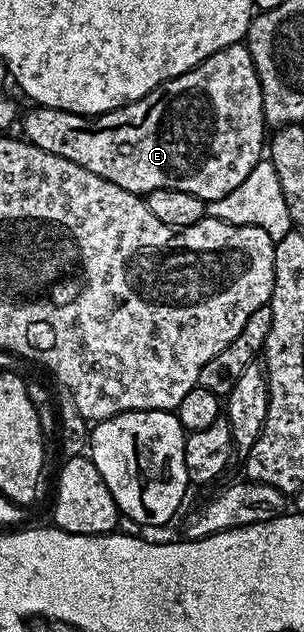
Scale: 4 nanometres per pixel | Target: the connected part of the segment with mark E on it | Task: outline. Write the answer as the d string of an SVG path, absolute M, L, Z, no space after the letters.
M244 42L218 50L186 74L162 82L141 100L100 116L79 116L43 106L32 106L29 109L22 116L23 135L28 143L66 158L90 170L90 174L98 174L106 178L106 182L122 186L122 190L137 194L147 194L154 190L186 190L186 194L194 194L206 202L217 200L246 182L250 170L254 170L254 166L262 159L260 151L266 148L260 79L254 58Z

